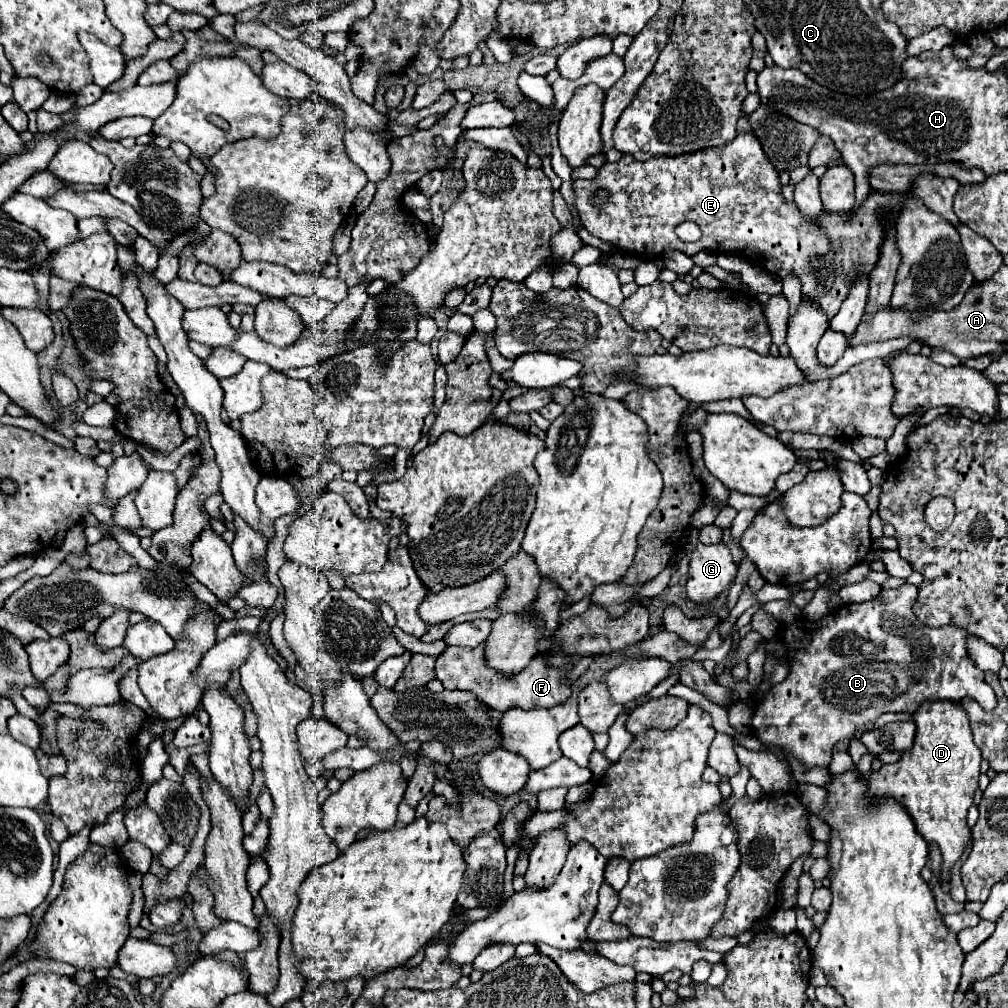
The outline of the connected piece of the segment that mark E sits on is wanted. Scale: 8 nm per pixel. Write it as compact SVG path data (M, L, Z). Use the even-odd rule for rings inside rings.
M739 132L735 140L729 144L721 144L721 148L709 148L705 152L691 152L685 156L653 156L645 162L635 160L629 154L623 154L619 162L607 162L597 178L593 180L573 180L575 192L575 208L583 226L589 234L597 236L603 242L613 244L615 248L629 252L629 254L645 254L639 256L643 260L663 258L667 250L679 250L687 256L697 254L701 250L709 250L715 254L745 254L753 264L771 272L773 276L787 276L795 272L803 284L803 296L817 302L829 318L839 312L841 302L849 294L849 284L855 280L857 272L871 272L877 262L877 252L883 242L883 228L881 228L881 206L889 204L893 212L899 212L901 198L889 194L873 192L869 200L857 210L857 214L831 214L825 212L817 224L809 222L797 208L797 204L787 204L781 194L779 172L773 168L769 158L765 156L757 136L753 132ZM597 188L607 188L611 192L611 200L605 206L593 206L591 198ZM691 220L695 222L703 236L699 242L687 244L675 236L675 226L681 222Z

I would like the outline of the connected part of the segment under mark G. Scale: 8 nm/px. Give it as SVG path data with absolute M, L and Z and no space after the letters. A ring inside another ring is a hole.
M697 538L691 539L694 541L690 541L691 566L685 590L691 602L707 604L731 586L737 576L737 564L725 544L705 546Z

